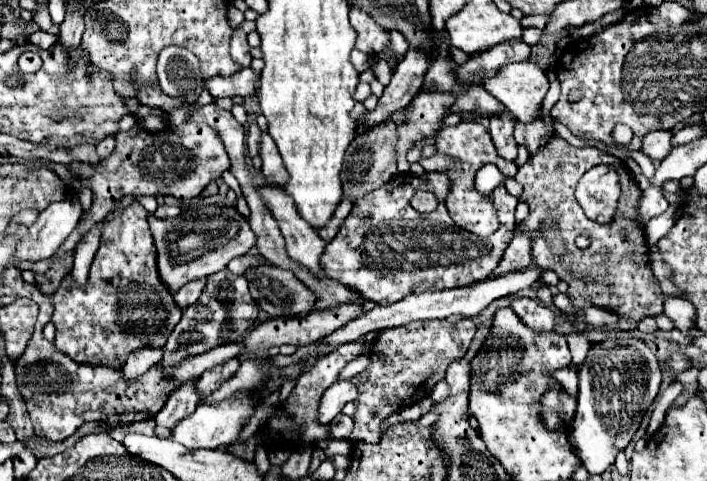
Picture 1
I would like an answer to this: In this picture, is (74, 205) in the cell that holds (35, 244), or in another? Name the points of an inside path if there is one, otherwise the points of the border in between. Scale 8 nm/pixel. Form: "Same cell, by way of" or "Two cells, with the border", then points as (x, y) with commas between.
Same cell, by way of (55, 237)

